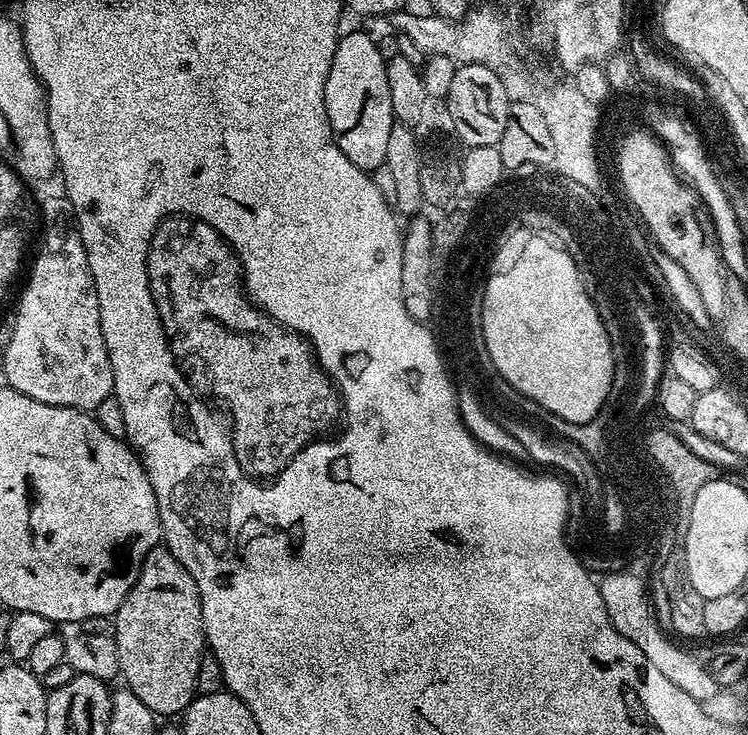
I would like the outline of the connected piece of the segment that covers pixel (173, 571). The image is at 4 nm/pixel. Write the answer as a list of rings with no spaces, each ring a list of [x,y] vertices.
[[[163,546],[152,548],[134,586],[114,614],[120,676],[157,717],[179,717],[198,693],[198,662],[206,651],[202,602],[190,570]]]

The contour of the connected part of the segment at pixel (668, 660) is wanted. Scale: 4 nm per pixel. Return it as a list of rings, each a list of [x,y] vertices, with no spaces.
[[[632,570],[605,571],[599,577],[598,583],[602,602],[606,606],[606,614],[614,626],[614,630],[618,630],[618,634],[622,634],[622,638],[630,638],[630,642],[634,642],[634,646],[638,646],[638,650],[642,650],[642,654],[646,654],[648,661],[662,673],[663,677],[670,676],[672,680],[680,684],[680,687],[692,691],[692,695],[712,696],[712,680],[705,676],[703,669],[694,660],[688,659],[683,652],[677,652],[676,648],[672,648],[667,640],[660,636],[660,632],[657,632],[656,623],[653,623],[652,611],[645,601],[645,595],[650,588],[648,584],[644,585],[642,577],[635,576]]]

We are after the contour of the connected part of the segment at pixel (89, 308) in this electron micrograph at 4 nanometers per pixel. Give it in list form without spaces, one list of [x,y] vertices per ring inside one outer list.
[[[57,194],[48,196],[43,201],[39,201],[39,215],[42,217],[42,235],[38,240],[40,253],[36,256],[36,261],[32,264],[32,273],[28,276],[28,285],[24,288],[24,293],[20,296],[20,305],[16,308],[16,321],[12,324],[12,333],[8,336],[8,345],[4,348],[4,364],[2,371],[8,379],[7,387],[14,389],[18,394],[26,394],[26,398],[34,398],[34,402],[46,402],[50,406],[62,406],[63,408],[77,408],[80,412],[91,413],[106,398],[113,395],[114,374],[110,366],[110,358],[106,350],[106,342],[102,338],[102,322],[100,321],[100,311],[98,310],[98,294],[94,290],[94,278],[90,274],[90,266],[86,258],[86,246],[82,246],[80,231],[76,225],[76,216],[72,212],[72,203],[67,196]]]

